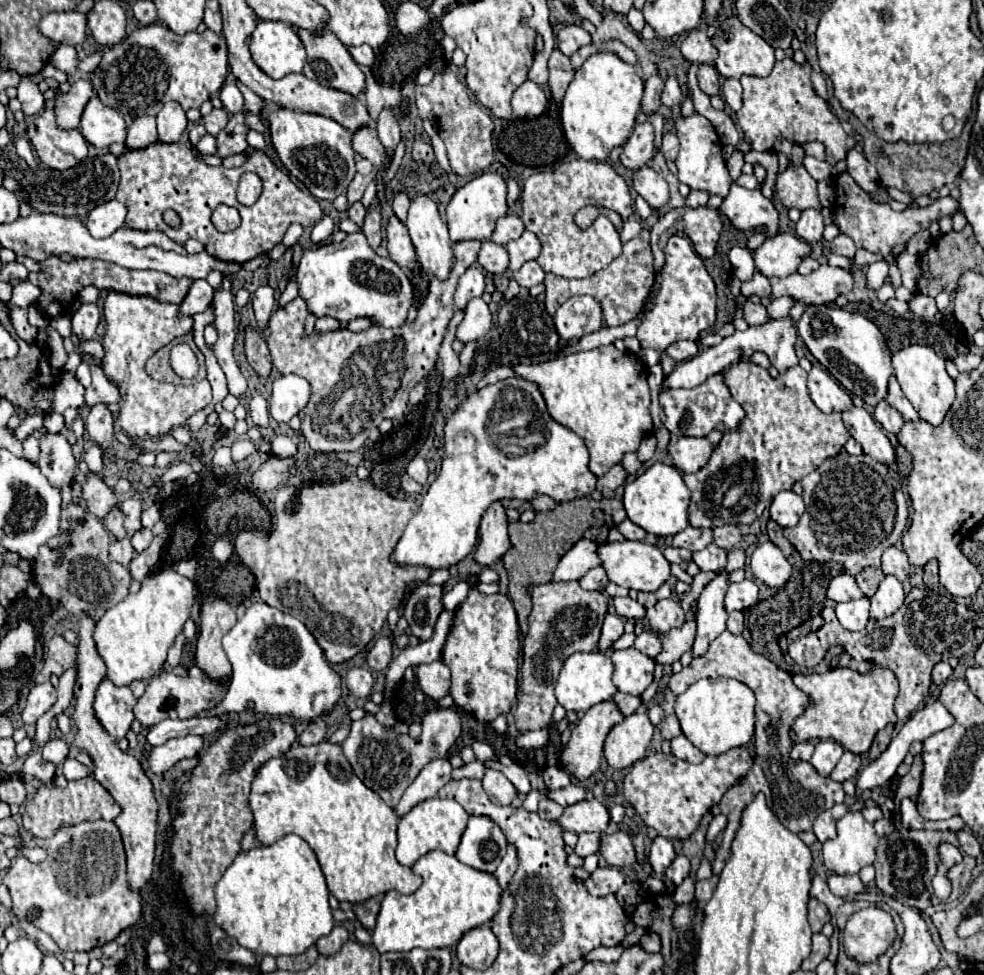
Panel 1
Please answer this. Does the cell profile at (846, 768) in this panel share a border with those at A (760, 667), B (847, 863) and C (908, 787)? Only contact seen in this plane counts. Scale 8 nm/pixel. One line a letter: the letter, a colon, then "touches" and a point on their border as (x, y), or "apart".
A: touches (835, 780)
B: apart
C: apart

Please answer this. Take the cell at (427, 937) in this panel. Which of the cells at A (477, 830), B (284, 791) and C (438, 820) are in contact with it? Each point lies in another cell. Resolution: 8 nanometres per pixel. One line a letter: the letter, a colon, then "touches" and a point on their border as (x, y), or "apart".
A: touches (471, 866)
B: touches (412, 892)
C: touches (431, 851)

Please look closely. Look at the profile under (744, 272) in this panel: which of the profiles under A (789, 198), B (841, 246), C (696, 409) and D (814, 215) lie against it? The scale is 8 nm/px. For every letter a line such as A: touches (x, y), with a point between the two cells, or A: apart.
A: apart
B: apart
C: apart
D: apart

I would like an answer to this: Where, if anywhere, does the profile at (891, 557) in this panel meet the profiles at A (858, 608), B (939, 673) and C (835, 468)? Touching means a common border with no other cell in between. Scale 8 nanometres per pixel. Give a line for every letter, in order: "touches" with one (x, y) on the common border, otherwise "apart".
A: apart
B: apart
C: touches (883, 553)

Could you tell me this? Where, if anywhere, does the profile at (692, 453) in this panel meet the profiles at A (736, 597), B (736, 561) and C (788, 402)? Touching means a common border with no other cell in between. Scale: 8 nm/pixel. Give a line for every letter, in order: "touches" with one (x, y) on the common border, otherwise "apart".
A: apart
B: apart
C: touches (702, 466)

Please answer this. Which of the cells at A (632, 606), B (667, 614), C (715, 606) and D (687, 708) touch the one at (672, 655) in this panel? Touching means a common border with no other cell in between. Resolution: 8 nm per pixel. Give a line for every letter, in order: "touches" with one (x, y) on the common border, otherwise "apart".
A: apart
B: touches (673, 627)
C: touches (695, 634)
D: apart

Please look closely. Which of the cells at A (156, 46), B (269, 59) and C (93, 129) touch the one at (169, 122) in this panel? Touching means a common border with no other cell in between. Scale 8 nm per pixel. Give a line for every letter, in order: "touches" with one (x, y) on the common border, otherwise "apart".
A: touches (172, 100)
B: apart
C: apart

